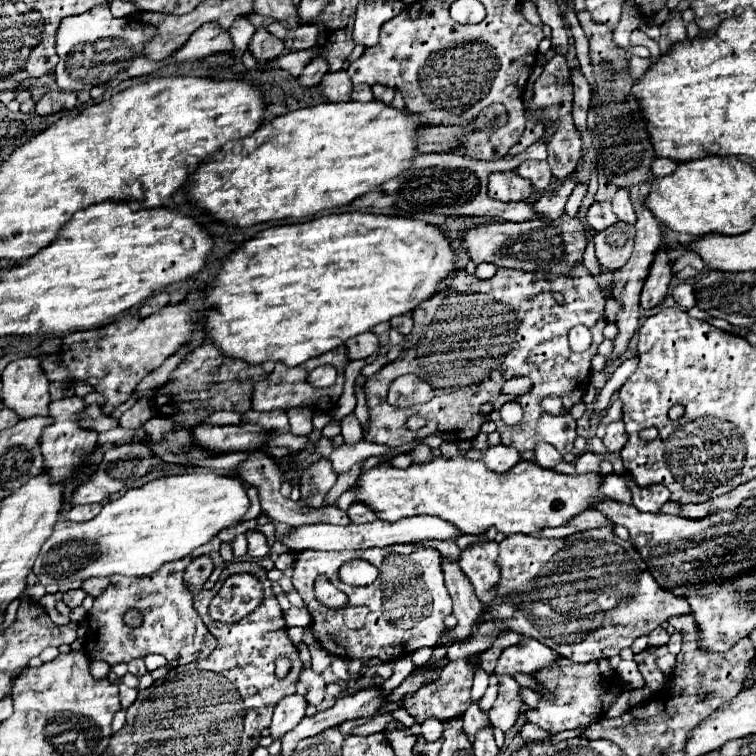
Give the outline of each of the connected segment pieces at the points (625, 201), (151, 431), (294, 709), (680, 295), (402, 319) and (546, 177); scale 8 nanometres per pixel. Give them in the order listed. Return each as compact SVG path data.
M618 188L618 192L612 198L612 210L618 216L618 220L624 222L636 222L636 212L632 208L632 200L630 200L630 190L628 188Z
M156 416L144 425L146 432L151 436L151 440L155 443L161 443L165 433L173 428L172 419L169 419L171 418Z
M300 694L284 696L274 708L274 718L270 724L272 738L282 738L286 732L294 730L306 712L306 706L308 702Z
M686 282L674 286L672 298L674 298L682 308L686 308L686 310L690 310L690 308L696 304L696 300L694 300L694 288L692 288L690 284L686 284Z
M408 314L408 316L398 316L398 318L394 318L392 322L392 328L396 328L400 334L406 334L406 332L410 332L412 330L412 316Z
M526 160L516 168L516 174L522 178L528 178L536 190L544 190L552 182L552 172L546 162L540 160Z

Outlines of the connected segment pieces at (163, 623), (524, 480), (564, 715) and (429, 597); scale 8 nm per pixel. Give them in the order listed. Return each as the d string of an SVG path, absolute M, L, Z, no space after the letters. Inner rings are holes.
M182 560L166 563L158 572L148 576L111 576L110 586L102 596L94 598L90 610L90 640L84 644L84 652L90 660L118 664L148 654L162 654L170 666L180 666L212 654L216 638L208 632L198 612L194 612L194 600L188 596L188 586L180 578L180 562ZM128 610L142 614L140 626L126 626L124 614Z
M434 458L426 464L410 464L406 470L394 468L390 464L378 464L372 470L364 472L358 482L360 492L356 496L356 502L368 504L380 520L396 522L406 516L418 516L418 514L430 514L438 516L446 522L452 522L458 526L464 534L484 534L488 528L496 528L500 534L528 534L534 538L540 538L542 528L556 528L570 522L572 516L588 510L598 496L598 490L602 486L602 478L598 474L576 474L576 476L564 476L560 472L554 472L550 468L542 468L536 462L522 460L514 468L510 468L504 474L496 474L488 470L478 460L444 460Z
M560 656L558 662L550 670L542 668L542 670L534 672L532 676L540 686L540 690L538 690L538 708L526 710L524 718L526 718L526 722L532 722L532 724L540 726L546 732L576 730L576 728L590 726L592 722L598 722L606 716L608 708L622 694L620 680L616 676L604 676L602 672L598 672L596 662L574 664L574 662L564 660ZM598 684L600 684L600 688L598 688ZM602 688L606 690L606 694L600 696Z
M392 544L386 548L342 552L306 550L298 554L292 584L310 610L310 616L314 620L314 638L330 654L342 658L346 656L348 660L360 658L362 662L366 662L378 656L386 662L412 654L418 648L434 646L444 630L442 620L452 612L452 600L444 586L442 556L438 550L418 544ZM352 558L370 560L378 568L378 578L372 586L340 584L338 568ZM318 576L330 578L336 588L348 594L350 602L346 608L330 610L314 598L314 580Z

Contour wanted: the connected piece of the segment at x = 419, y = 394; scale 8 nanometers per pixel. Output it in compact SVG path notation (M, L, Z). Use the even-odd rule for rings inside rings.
M406 374L406 376L400 376L396 384L390 386L388 400L392 406L405 408L427 403L433 397L434 390L424 380L420 380L418 376Z

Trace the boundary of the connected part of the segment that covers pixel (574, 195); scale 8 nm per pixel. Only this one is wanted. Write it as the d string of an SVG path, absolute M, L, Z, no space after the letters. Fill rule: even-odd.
M579 183L572 191L565 205L565 213L570 217L576 217L581 207L582 201L587 193L588 185Z

